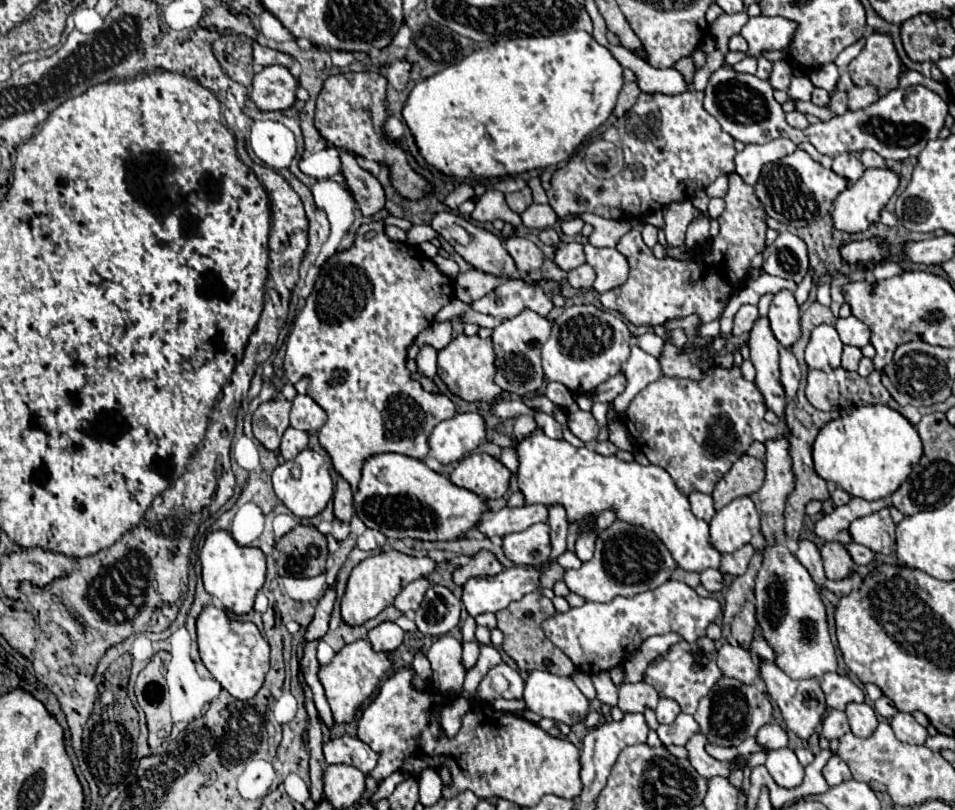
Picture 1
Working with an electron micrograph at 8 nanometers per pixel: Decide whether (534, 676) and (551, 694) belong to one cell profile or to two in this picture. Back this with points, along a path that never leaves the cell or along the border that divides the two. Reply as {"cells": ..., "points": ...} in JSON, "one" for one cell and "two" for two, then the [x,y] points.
{"cells":"one","points":[[542,686]]}

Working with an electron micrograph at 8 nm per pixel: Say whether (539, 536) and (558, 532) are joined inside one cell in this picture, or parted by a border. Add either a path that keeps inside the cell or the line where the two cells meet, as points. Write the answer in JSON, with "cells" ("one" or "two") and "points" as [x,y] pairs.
{"cells":"two","points":[[547,523],[547,525],[549,525],[550,527],[550,544],[552,545],[552,551],[548,562]]}

